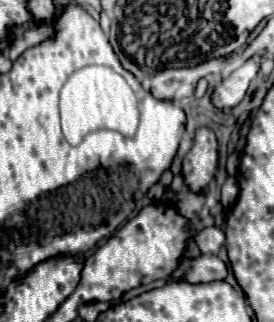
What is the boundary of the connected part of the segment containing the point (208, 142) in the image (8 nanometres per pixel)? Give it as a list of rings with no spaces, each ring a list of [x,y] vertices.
[[[202,127],[196,131],[194,145],[182,163],[184,185],[192,193],[204,193],[210,181],[214,179],[216,167],[218,167],[216,135],[208,127]]]

